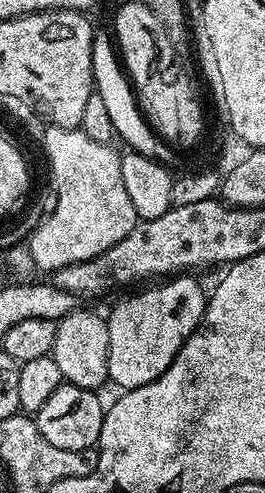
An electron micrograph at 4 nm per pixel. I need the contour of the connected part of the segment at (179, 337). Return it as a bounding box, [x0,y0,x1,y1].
[108,276,208,391]

